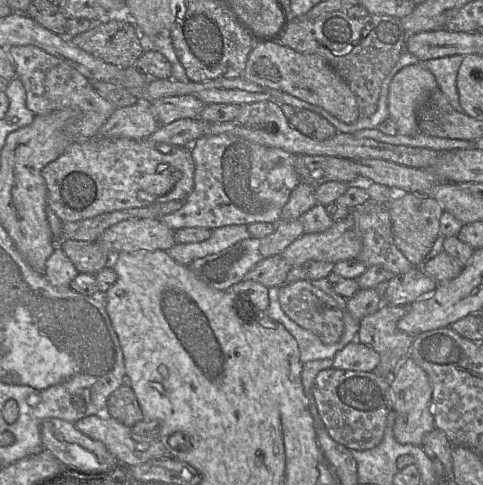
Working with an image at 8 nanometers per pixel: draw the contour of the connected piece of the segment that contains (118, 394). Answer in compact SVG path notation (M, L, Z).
M127 383L109 396L106 411L111 417L130 428L144 419L136 395Z

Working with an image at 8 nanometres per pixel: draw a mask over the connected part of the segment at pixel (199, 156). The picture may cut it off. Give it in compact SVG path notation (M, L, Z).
M232 134L203 135L190 147L195 164L194 187L176 212L165 215L161 221L170 229L216 229L228 225L249 225L255 222L278 223L281 211L291 192L299 184L294 168L296 154L280 148L266 147Z

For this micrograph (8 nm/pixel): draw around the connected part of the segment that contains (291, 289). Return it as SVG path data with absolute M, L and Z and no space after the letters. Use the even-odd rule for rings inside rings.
M299 280L284 283L278 290L279 302L283 312L296 324L312 332L324 344L335 344L344 332L344 311L328 294L312 285L311 281Z

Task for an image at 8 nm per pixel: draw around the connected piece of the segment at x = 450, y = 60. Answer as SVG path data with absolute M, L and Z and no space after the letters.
M452 55L442 58L428 59L420 64L427 68L436 78L438 88L446 95L455 110L463 112L457 89L457 73L466 55Z

